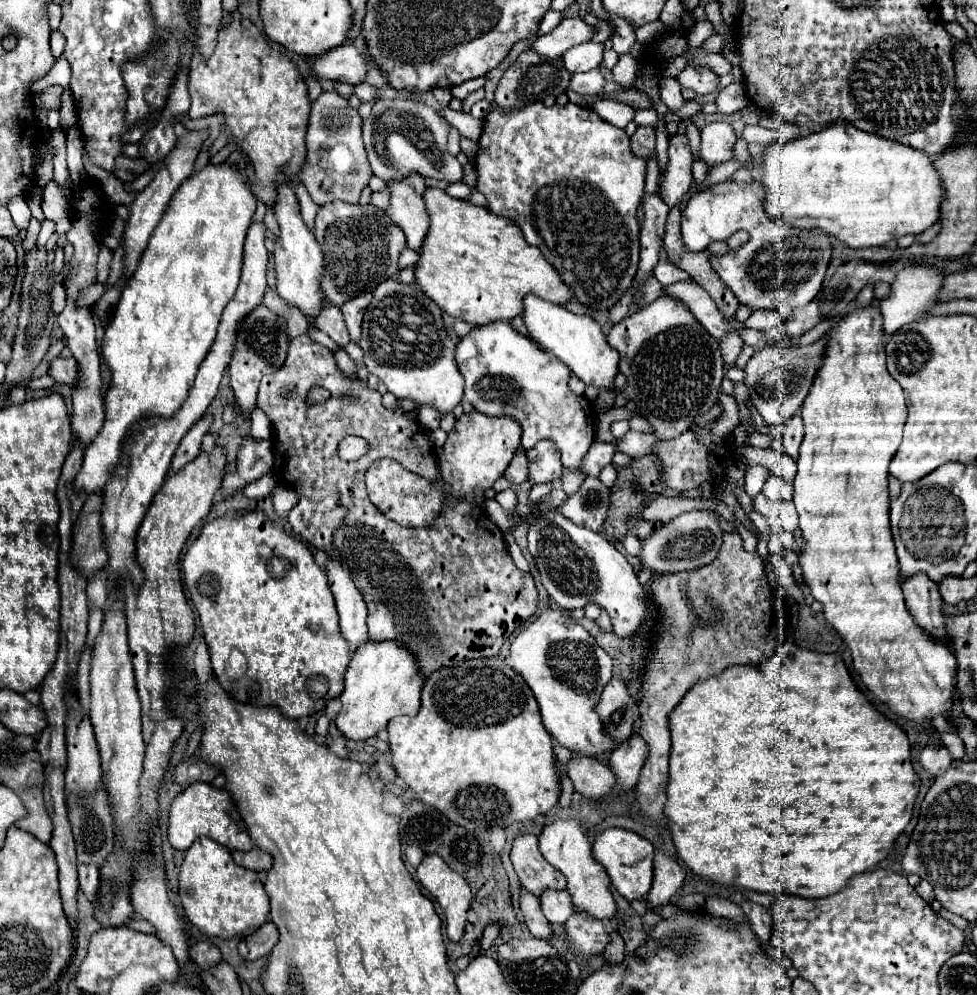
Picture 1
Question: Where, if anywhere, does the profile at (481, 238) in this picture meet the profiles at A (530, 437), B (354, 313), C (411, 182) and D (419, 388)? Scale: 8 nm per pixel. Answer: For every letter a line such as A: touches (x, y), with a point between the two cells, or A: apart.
A: touches (492, 322)
B: apart
C: touches (427, 217)
D: touches (428, 297)

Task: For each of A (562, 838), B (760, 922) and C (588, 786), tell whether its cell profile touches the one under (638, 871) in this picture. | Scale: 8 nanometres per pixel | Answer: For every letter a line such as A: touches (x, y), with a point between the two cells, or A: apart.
A: touches (601, 865)
B: apart
C: apart

